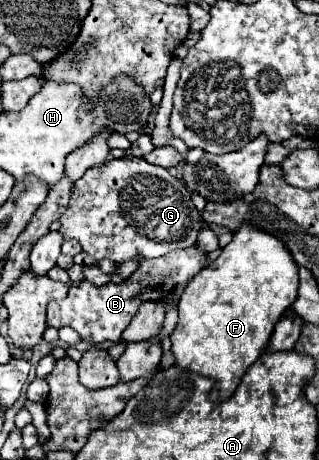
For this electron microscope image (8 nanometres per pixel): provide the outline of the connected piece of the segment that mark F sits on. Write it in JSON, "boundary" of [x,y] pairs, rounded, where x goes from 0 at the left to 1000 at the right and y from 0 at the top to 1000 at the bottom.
{"boundary":[[[759,487],[734,504],[727,526],[702,535],[696,552],[652,583],[614,596],[564,643],[558,704],[533,726],[552,796],[665,822],[671,843],[652,857],[658,870],[671,874],[715,870],[746,843],[765,809],[809,783],[809,774],[834,757],[859,704],[878,696],[890,674],[915,665],[928,639],[934,639],[934,578],[922,574],[903,539],[865,513],[821,504],[784,487]]]}

